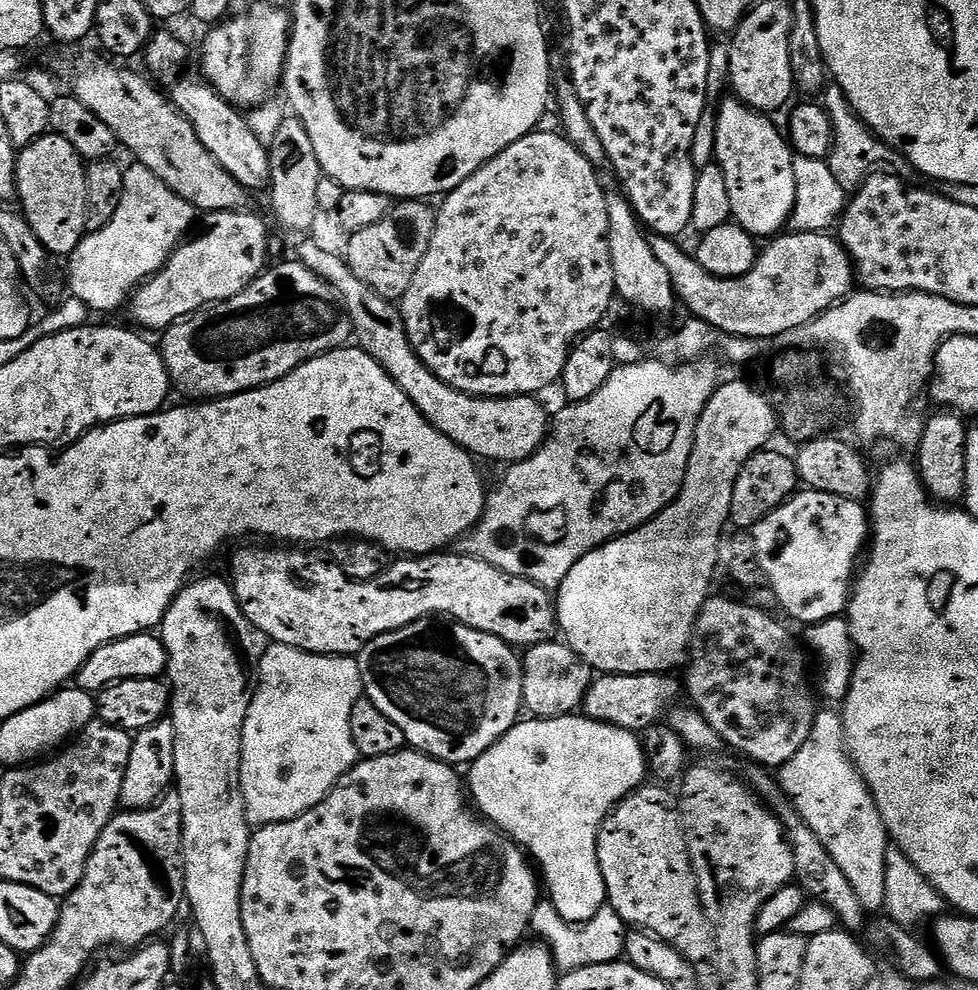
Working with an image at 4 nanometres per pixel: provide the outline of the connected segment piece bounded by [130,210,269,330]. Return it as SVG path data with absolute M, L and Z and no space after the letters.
M237 210L210 212L203 219L200 229L198 224L172 253L167 264L132 293L130 309L141 329L167 330L185 316L193 316L203 308L242 294L242 290L250 287L265 271L269 263L268 228L262 217L255 216L252 210Z

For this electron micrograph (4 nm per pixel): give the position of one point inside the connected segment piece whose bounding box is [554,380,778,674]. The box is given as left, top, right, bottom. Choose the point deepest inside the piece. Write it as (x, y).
(628, 607)

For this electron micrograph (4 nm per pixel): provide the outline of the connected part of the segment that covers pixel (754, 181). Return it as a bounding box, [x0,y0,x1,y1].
[714,98,796,238]

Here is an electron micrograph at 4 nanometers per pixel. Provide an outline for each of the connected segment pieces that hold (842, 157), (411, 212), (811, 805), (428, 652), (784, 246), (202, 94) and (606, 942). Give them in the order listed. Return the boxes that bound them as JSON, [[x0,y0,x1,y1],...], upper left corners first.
[[822,82,918,193],[346,200,436,302],[778,711,890,913],[358,618,524,766],[647,232,858,339],[147,31,272,190],[530,898,626,973]]

